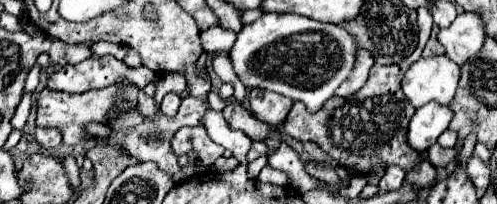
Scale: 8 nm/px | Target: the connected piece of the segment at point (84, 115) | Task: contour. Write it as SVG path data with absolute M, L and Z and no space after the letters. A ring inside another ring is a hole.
M111 85L105 89L91 89L91 91L77 93L77 95L43 89L37 99L37 127L57 127L63 135L63 143L75 145L75 143L83 141L83 137L85 137L85 131L83 131L85 123L89 123L89 121L105 123L107 121L107 113L113 107L117 95L119 95L117 85Z

